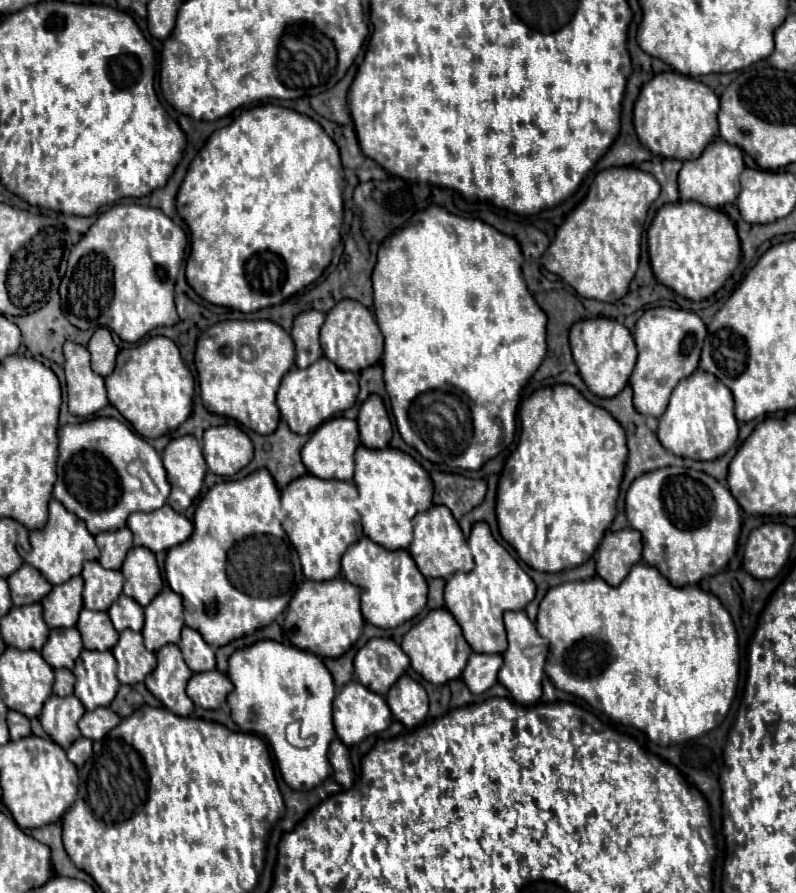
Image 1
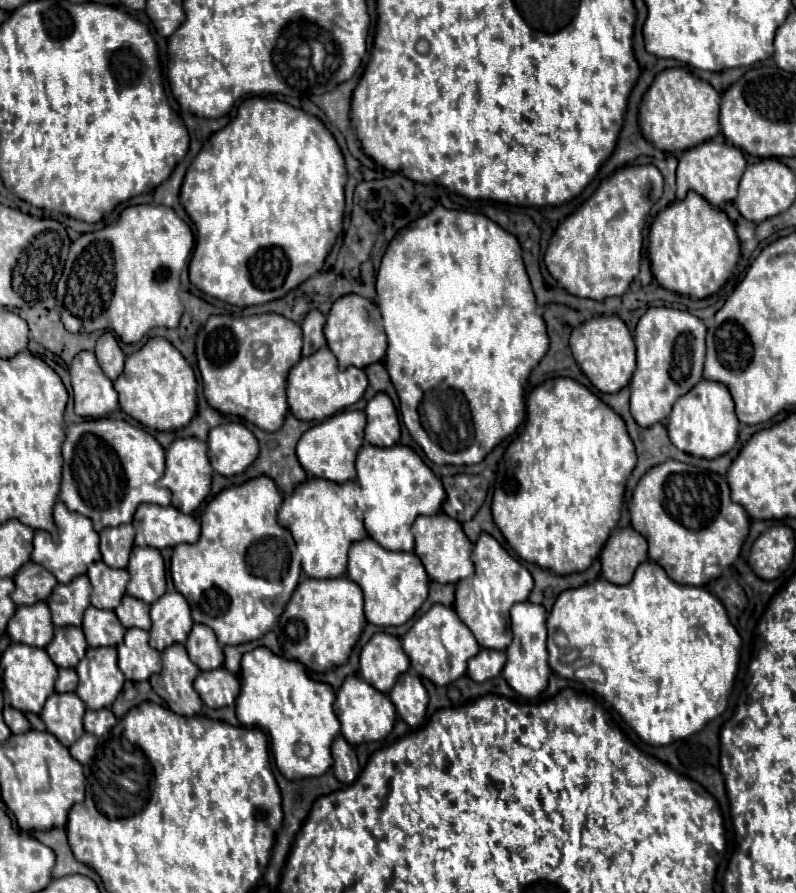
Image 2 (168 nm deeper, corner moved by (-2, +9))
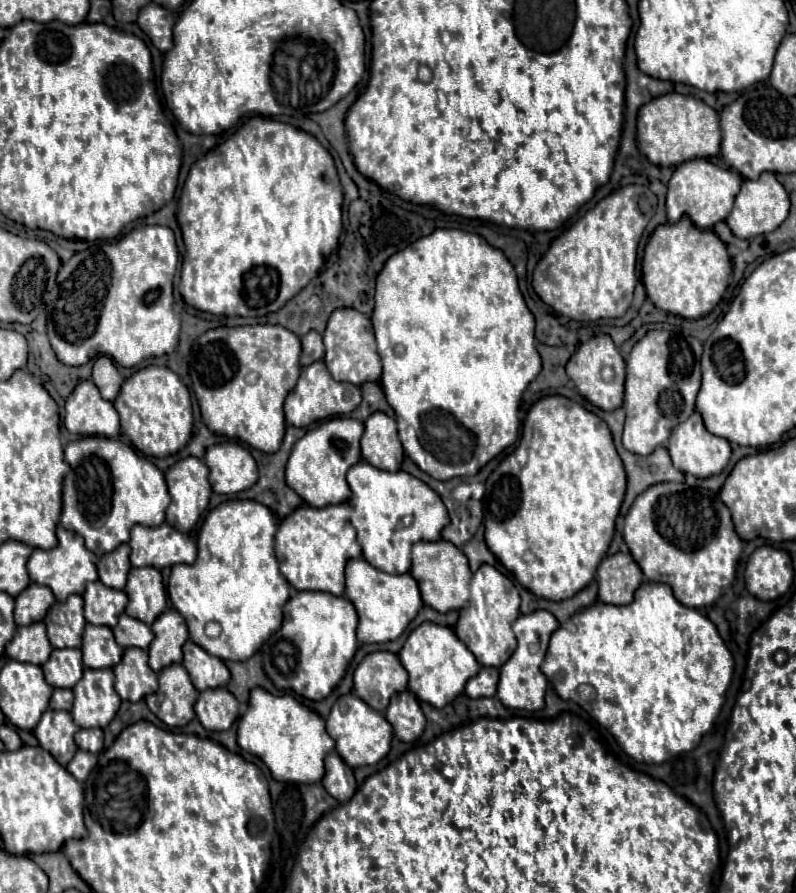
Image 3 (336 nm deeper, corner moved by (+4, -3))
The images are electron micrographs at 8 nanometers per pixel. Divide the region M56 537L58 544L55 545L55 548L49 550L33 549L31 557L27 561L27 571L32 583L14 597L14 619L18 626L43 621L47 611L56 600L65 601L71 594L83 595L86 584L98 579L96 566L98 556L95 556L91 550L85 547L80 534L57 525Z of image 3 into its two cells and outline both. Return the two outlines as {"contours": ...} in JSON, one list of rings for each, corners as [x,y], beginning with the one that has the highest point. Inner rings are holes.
{"contours":[[[[57,525],[56,537],[58,544],[55,545],[55,548],[33,549],[31,557],[27,561],[27,571],[32,582],[49,587],[56,600],[65,601],[71,594],[83,595],[86,584],[98,579],[96,566],[98,556],[85,547],[80,534],[67,530],[64,526]]],[[[32,582],[23,589],[23,592],[14,597],[14,601],[16,625],[23,626],[43,621],[56,599],[49,587]]]]}

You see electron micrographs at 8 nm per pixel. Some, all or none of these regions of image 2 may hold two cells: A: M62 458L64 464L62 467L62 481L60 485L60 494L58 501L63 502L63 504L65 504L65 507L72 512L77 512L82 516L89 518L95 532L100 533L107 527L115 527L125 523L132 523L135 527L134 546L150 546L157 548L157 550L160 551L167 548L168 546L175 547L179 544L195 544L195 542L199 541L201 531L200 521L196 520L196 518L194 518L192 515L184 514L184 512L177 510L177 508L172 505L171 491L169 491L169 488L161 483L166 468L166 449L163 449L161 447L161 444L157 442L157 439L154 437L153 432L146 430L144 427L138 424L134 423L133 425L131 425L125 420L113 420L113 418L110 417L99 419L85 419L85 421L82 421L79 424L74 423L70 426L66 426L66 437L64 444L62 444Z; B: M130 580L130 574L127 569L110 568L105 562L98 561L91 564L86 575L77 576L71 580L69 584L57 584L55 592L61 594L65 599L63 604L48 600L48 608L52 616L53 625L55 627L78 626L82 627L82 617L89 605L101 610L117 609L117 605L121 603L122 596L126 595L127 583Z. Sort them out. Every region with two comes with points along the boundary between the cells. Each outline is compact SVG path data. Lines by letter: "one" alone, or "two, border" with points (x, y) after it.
A: two, border (171, 505), (160, 505), (152, 502), (142, 503), (133, 513), (132, 522)
B: two, border (86, 574), (91, 586), (90, 604)

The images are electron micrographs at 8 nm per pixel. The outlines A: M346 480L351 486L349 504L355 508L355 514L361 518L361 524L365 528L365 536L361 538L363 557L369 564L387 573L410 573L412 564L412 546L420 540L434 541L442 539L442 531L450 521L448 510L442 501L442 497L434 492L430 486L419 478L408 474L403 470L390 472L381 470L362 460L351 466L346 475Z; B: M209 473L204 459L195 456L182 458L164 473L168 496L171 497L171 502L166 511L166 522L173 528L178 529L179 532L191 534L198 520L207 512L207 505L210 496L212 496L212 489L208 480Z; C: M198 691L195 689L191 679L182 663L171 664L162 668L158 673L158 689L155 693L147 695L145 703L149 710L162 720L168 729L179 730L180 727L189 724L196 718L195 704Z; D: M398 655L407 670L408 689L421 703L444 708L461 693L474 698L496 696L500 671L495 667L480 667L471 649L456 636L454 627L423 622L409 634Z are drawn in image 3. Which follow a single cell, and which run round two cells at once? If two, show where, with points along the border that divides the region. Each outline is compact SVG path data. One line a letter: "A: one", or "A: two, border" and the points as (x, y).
A: one
B: one
C: one
D: two, border (480, 667), (465, 683), (464, 692)

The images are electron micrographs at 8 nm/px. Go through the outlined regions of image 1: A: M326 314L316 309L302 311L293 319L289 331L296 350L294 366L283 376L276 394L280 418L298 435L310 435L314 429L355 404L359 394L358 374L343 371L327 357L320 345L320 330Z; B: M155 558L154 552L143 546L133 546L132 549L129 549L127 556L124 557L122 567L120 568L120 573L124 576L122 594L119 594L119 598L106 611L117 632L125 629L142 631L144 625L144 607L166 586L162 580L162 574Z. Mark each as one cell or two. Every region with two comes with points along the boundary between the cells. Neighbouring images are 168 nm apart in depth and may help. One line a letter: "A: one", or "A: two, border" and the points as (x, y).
A: two, border (323, 356), (303, 368), (294, 366)
B: two, border (122, 594), (124, 593), (134, 598), (143, 607)

